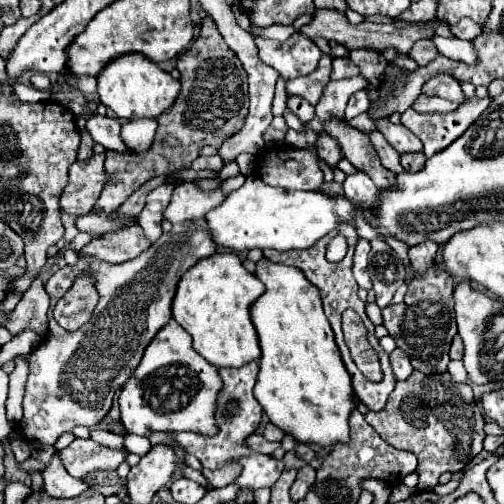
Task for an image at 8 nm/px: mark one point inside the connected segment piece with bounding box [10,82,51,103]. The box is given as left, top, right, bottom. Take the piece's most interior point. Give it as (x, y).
(26, 94)

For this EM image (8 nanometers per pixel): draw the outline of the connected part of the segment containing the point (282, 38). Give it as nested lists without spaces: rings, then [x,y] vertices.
[[[274,24],[266,28],[258,28],[256,26],[251,26],[249,28],[250,34],[252,36],[261,36],[263,38],[277,40],[279,42],[285,42],[293,33],[295,28],[292,25],[280,25]]]

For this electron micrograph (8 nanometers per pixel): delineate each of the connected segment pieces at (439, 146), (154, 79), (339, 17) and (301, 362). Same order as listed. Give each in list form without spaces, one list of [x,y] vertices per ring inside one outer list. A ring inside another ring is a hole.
[[[472,98],[466,100],[458,110],[448,114],[422,114],[414,108],[408,108],[400,116],[400,124],[404,124],[410,132],[414,132],[422,144],[426,158],[434,156],[436,152],[448,148],[456,138],[460,138],[466,128],[488,108],[490,98]]]
[[[128,54],[126,58],[116,58],[98,76],[100,102],[114,110],[118,118],[158,118],[172,108],[180,92],[180,82],[176,82],[168,72],[160,70],[154,62],[146,62],[142,54]]]
[[[316,10],[314,12],[314,18],[310,24],[302,26],[300,30],[304,36],[308,38],[316,38],[316,36],[322,36],[326,40],[334,40],[342,46],[346,46],[350,52],[352,50],[372,50],[372,52],[384,52],[386,48],[394,48],[398,50],[400,54],[406,54],[410,50],[410,46],[420,40],[420,38],[432,38],[434,36],[434,28],[428,28],[424,24],[410,24],[410,26],[404,26],[404,28],[396,28],[392,24],[372,24],[372,22],[360,22],[356,26],[352,26],[344,12],[336,12],[336,10]]]
[[[266,258],[256,262],[256,276],[266,286],[266,292],[252,304],[252,322],[262,348],[260,374],[254,388],[256,400],[262,404],[270,422],[298,442],[318,444],[322,448],[348,442],[348,418],[360,400],[352,390],[352,378],[340,358],[318,290],[298,270],[278,266]]]

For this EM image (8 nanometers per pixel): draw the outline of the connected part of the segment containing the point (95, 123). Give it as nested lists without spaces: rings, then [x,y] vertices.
[[[94,114],[92,118],[88,118],[86,128],[92,134],[94,142],[102,144],[106,150],[112,150],[112,152],[118,152],[118,154],[128,152],[128,146],[124,144],[124,140],[120,136],[122,124],[116,118]]]

